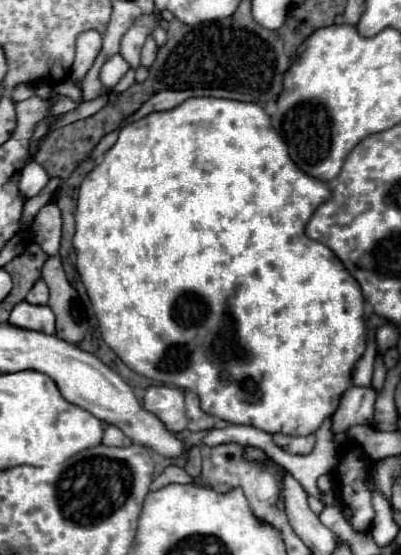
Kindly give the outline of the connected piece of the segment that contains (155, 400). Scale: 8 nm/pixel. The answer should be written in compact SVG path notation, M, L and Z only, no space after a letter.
M151 386L143 396L143 406L155 414L169 432L187 428L183 390L175 386Z

